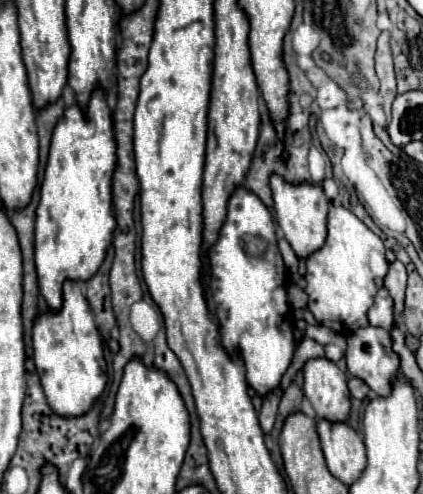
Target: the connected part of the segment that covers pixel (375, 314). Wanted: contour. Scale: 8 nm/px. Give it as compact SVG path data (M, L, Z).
M384 287L378 291L374 305L368 309L368 321L370 321L370 325L382 327L382 329L388 329L388 331L396 325L396 321L394 321L394 301Z

